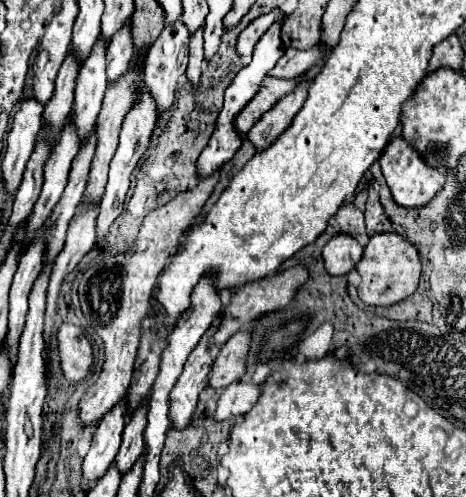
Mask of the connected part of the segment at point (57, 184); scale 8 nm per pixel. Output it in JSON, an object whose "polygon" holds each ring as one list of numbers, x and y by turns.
{"polygon":[[72,114,68,116,68,122,60,130,56,144,52,148,52,154,48,158,48,164,44,164,44,186,40,192,40,200,34,204,32,220,28,220,28,240,32,240,36,228,44,226,44,220,52,214,52,208,60,200,64,192,64,184,68,180,68,168,80,148,78,130,72,124]]}

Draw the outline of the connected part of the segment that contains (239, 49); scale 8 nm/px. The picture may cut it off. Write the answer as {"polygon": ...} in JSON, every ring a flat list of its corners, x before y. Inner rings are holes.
{"polygon":[[272,10,264,16,258,16,254,22,250,22,238,36,236,42,236,54,238,56,252,56,252,48,256,46,256,42,260,40,260,36,276,22,280,20,280,16,284,16,280,10]]}

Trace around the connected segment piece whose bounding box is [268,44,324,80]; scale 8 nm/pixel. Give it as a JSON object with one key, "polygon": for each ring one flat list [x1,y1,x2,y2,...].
{"polygon":[[316,44,310,50,294,50,294,48,286,48,282,58,276,62,276,66,268,72,268,76,274,78,298,78,302,76,308,68,312,68,312,64,320,62,324,56,324,48,320,44]]}

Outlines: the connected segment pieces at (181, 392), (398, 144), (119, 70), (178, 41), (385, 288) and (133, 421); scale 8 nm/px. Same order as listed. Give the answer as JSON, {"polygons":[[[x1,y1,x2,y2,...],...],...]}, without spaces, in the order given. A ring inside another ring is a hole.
{"polygons":[[[200,342,188,356,182,374,170,392,168,416,172,420,172,428,184,430,190,424,190,416,196,410,198,396,206,386,208,368,214,358,216,352,208,352,208,348,204,348,204,342]],[[402,134,390,138,390,144,386,146,384,154,380,156,380,166,382,166,382,174,386,178,386,184,392,192,392,198,404,208,424,206,444,186,444,180,446,180,444,174,440,174,436,168,430,168,424,162,424,158,418,154,418,150]],[[126,20,120,32,112,36,108,46,108,80,120,78,126,70,130,60,134,58,134,44,132,44,132,20]],[[176,20,174,24,166,24,164,30,160,32,158,40,152,44,146,60,146,86,150,88,156,104,158,104,158,114,164,112,168,106,172,106,174,100,174,90,178,84,178,78,186,72,188,64,188,42,190,42,190,32,184,26,182,20]],[[376,232,370,236,370,242,356,264,356,272,362,278,358,286,362,302,368,306,390,306,414,294,420,280,420,256,416,246,398,232]],[[144,402,126,422,122,432,122,444,116,454,116,468,120,474,126,474,134,462,144,452]]]}

